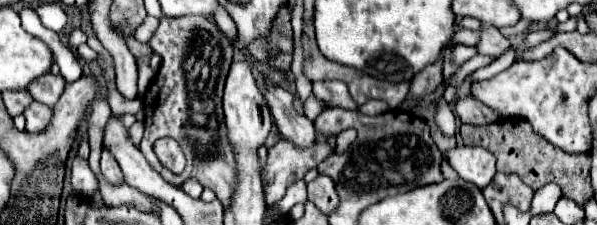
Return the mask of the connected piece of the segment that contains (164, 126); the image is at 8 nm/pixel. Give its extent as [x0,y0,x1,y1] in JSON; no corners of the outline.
[141,16,237,208]

